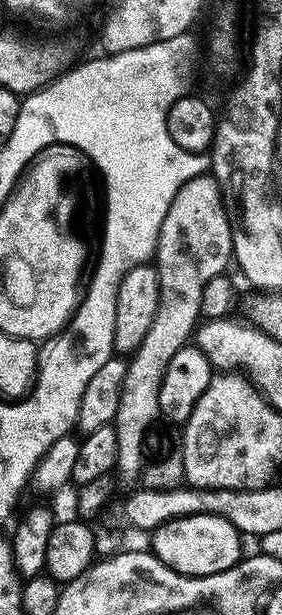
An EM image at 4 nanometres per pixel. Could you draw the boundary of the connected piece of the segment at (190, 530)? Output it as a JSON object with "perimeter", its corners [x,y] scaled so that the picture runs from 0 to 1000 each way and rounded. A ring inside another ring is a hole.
{"perimeter":[[[695,836],[691,839],[642,839],[621,846],[596,846],[543,860],[528,889],[553,907],[582,914],[610,927],[656,937],[734,937],[780,933],[844,912],[862,909],[858,878],[848,862],[777,839],[752,836]]]}

